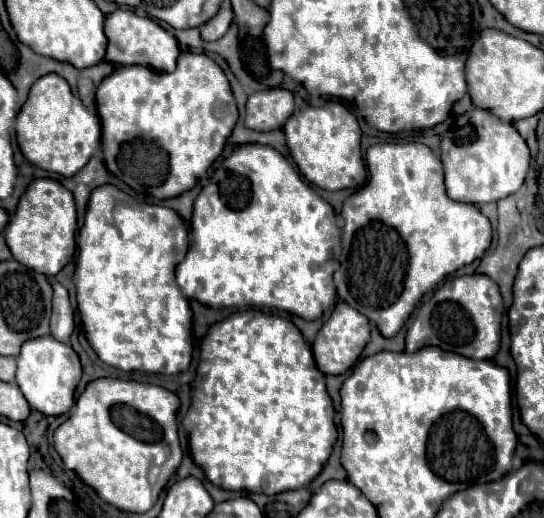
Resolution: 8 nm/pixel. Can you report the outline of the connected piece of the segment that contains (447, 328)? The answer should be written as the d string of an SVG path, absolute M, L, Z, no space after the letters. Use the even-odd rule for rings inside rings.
M464 275L448 279L416 315L416 323L408 329L406 351L414 353L424 345L436 345L444 351L454 351L470 359L492 359L500 347L500 317L502 301L498 291L492 291L494 281L486 275Z

